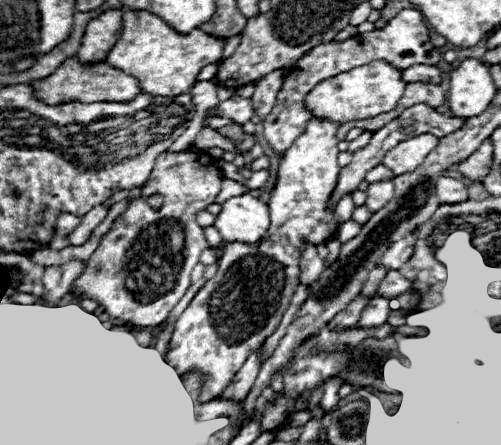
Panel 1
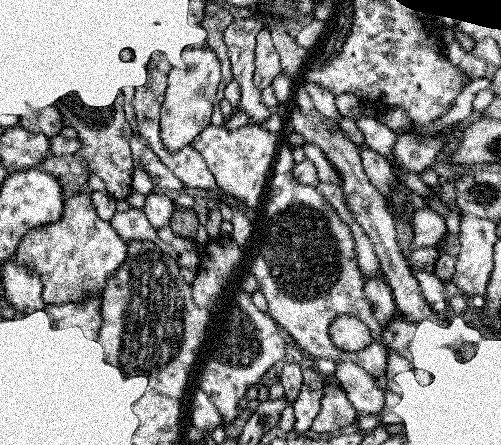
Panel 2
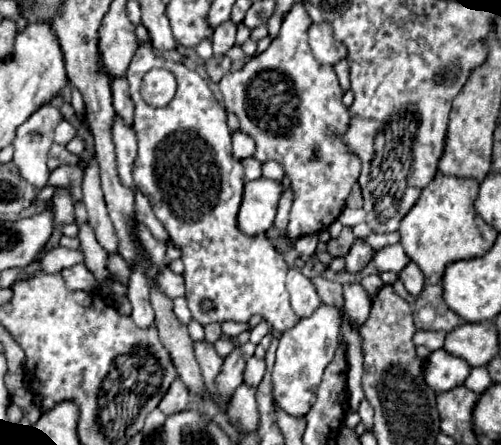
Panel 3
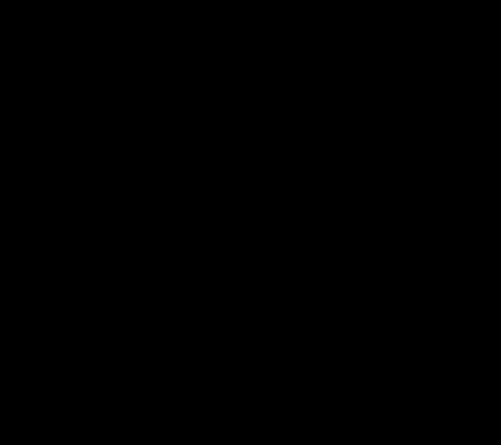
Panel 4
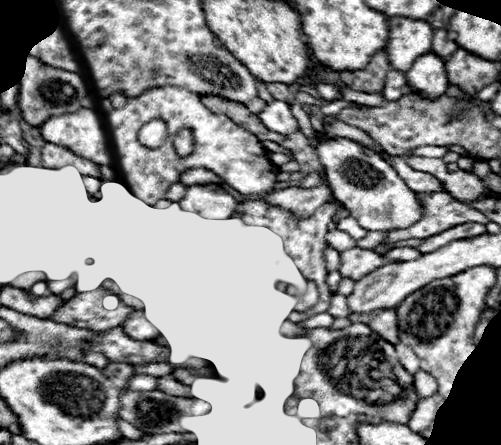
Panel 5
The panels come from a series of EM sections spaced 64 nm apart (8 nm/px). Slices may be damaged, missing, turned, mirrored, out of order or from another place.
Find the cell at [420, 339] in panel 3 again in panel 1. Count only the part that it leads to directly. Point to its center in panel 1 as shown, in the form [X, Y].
[247, 0]

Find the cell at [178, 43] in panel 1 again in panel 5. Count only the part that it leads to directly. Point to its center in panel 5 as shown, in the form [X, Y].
[263, 36]

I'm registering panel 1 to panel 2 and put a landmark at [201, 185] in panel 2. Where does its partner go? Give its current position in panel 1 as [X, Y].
[269, 144]

